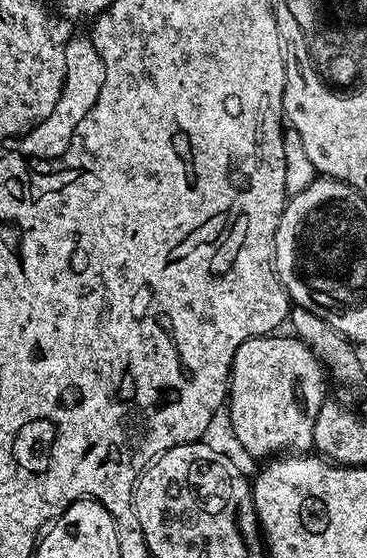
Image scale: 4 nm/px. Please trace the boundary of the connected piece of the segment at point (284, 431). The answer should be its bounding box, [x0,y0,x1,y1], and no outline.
[229,334,328,456]

